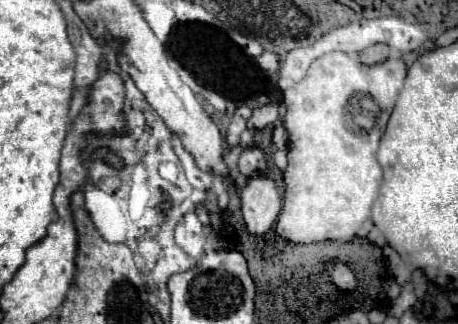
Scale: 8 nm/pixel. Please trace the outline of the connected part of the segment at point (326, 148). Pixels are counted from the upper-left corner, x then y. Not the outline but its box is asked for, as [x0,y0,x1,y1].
[275,53,407,243]

